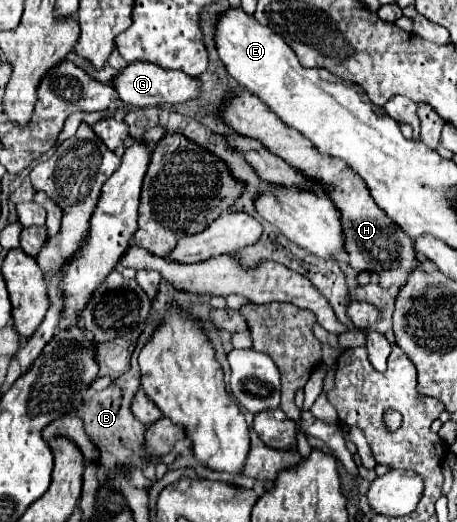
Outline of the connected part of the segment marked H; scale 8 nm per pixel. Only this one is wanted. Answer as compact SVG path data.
M238 87L234 91L224 93L224 97L216 103L214 115L222 119L230 129L244 137L252 137L260 141L270 153L282 157L290 167L300 171L304 177L314 179L314 183L322 185L322 191L334 201L340 211L342 235L346 239L344 249L348 253L348 263L356 271L368 271L378 275L378 285L382 289L402 287L408 275L418 267L418 257L414 249L414 241L404 233L404 229L394 223L372 199L366 183L362 183L360 175L348 167L342 159L330 159L316 151L316 147L298 131L286 127L252 91Z

